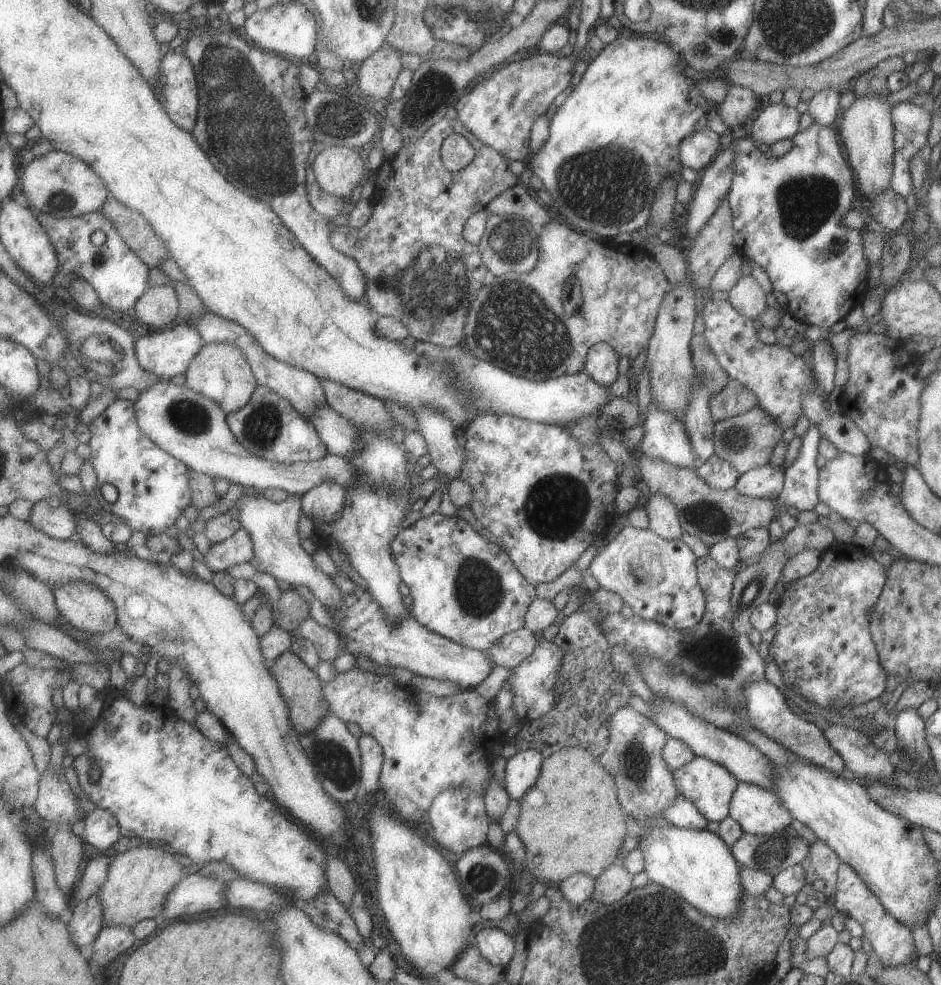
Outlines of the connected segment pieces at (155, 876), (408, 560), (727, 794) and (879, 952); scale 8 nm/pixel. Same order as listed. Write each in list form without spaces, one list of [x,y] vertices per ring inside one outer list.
[[[144,843],[125,853],[115,855],[109,866],[107,882],[99,892],[103,902],[103,926],[127,926],[134,928],[147,919],[159,919],[167,904],[167,894],[187,877],[184,862],[172,850],[165,852],[161,848]]]
[[[433,514],[402,529],[392,543],[402,580],[410,588],[414,600],[412,616],[428,630],[458,644],[489,652],[503,636],[526,627],[525,616],[538,598],[537,588],[523,577],[511,556],[501,546],[489,542],[467,520]]]
[[[694,756],[687,764],[671,771],[671,774],[677,793],[691,802],[707,821],[719,823],[728,816],[729,802],[737,780],[722,765],[703,756]]]
[[[842,861],[837,868],[833,906],[837,911],[855,919],[861,925],[862,936],[871,945],[872,952],[876,955],[880,966],[900,966],[919,958],[914,948],[911,931],[907,929],[905,924],[895,920],[891,914],[887,913],[887,910],[883,909],[873,892],[863,884],[863,880],[859,879],[855,870]]]

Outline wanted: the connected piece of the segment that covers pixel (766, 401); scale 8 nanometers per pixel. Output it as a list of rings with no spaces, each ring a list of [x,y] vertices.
[[[709,300],[700,315],[705,326],[702,336],[728,379],[743,384],[755,394],[756,407],[769,414],[781,426],[781,430],[794,426],[802,414],[803,394],[817,389],[807,362],[802,357],[795,356],[787,346],[762,344],[753,328],[752,319],[739,314],[728,300]]]

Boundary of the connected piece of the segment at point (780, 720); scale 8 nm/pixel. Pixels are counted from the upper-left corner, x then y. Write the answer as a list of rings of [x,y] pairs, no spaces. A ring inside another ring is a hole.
[[[767,680],[753,682],[743,688],[745,692],[745,712],[749,716],[749,725],[757,729],[765,737],[785,748],[789,752],[809,760],[811,764],[827,768],[834,774],[841,774],[844,769],[843,760],[828,746],[823,734],[816,724],[798,718],[786,705],[782,694]]]

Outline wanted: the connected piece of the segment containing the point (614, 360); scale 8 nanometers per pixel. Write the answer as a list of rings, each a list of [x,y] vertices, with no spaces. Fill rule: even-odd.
[[[595,342],[594,347],[586,355],[583,370],[601,386],[610,387],[618,377],[618,358],[607,342]]]

